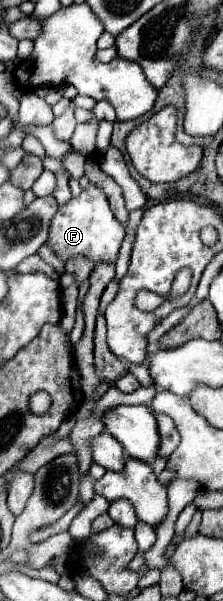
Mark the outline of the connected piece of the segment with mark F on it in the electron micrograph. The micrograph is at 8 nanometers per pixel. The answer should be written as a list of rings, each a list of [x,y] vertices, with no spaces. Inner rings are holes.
[[[89,185],[81,191],[79,197],[71,197],[65,205],[59,205],[57,213],[51,219],[45,245],[49,245],[53,253],[65,263],[71,257],[85,257],[93,263],[115,263],[123,237],[123,227],[119,225],[119,221],[115,221],[115,215],[109,209],[107,195],[95,185]]]

